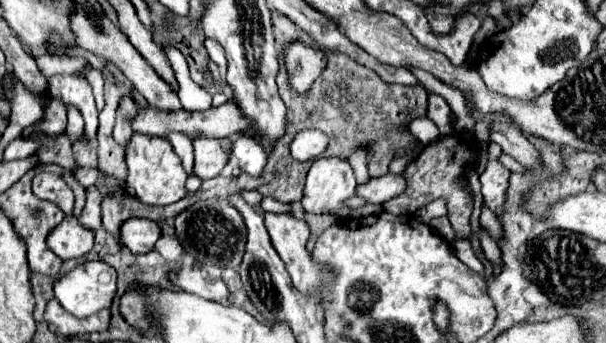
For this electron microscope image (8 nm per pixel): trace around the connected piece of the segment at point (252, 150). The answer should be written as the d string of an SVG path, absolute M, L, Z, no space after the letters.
M238 136L234 140L234 148L232 154L238 158L240 170L258 178L264 172L266 166L266 152L262 148L262 144L256 138L248 138L248 136Z

